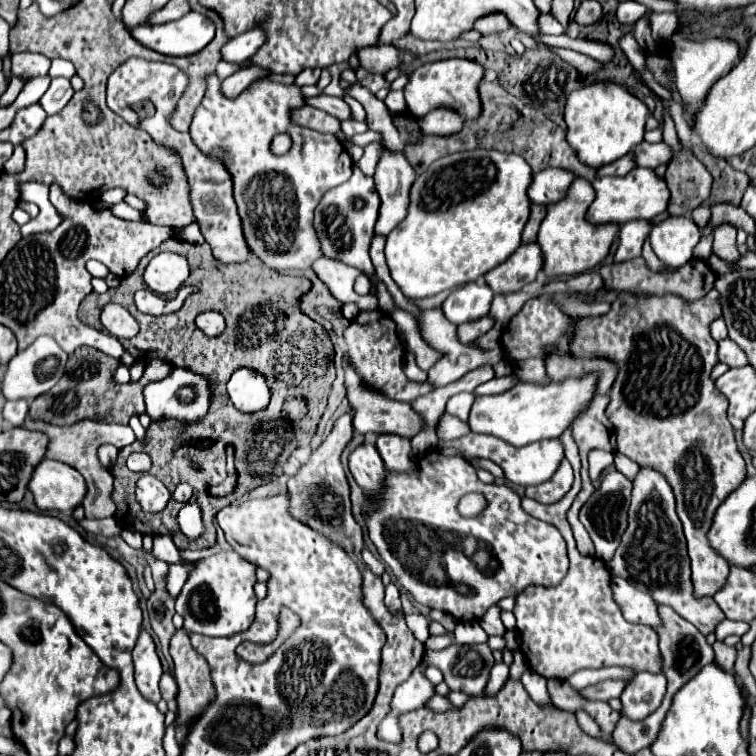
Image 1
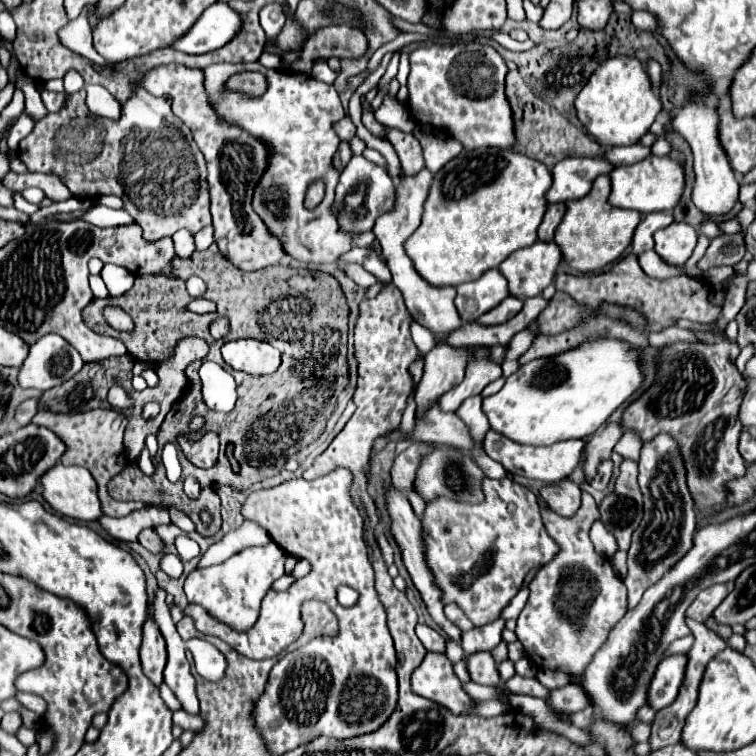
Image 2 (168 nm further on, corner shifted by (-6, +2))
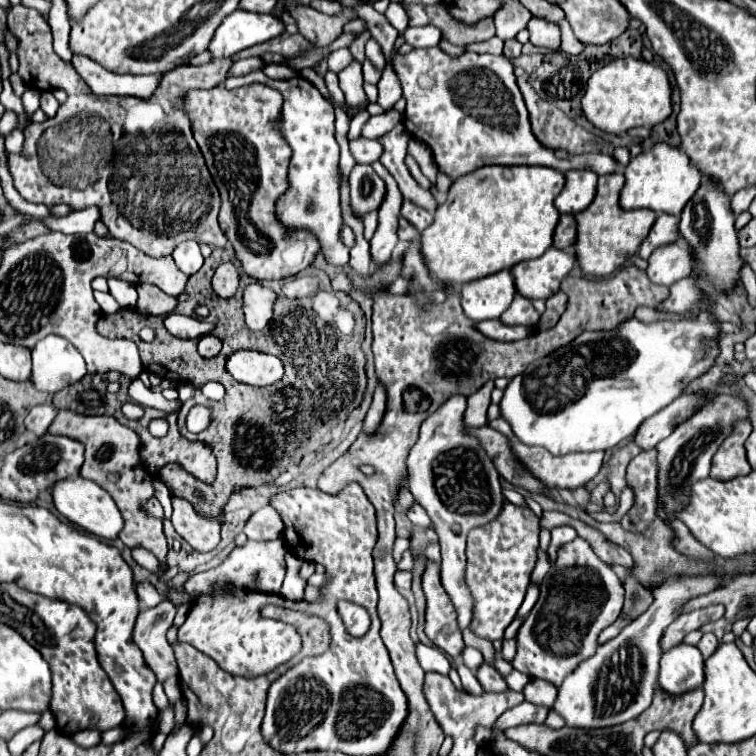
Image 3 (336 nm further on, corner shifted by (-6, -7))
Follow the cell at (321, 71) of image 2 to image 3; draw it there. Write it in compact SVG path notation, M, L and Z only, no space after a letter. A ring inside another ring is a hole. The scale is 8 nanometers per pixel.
M358 61L350 63L346 69L340 71L338 75L338 83L340 83L340 89L344 91L346 95L346 103L348 105L362 105L366 103L366 93L362 89L362 65Z

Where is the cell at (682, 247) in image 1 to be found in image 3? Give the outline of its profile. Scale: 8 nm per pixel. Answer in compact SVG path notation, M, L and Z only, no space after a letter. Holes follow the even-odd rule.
M670 243L654 249L646 269L650 281L666 287L676 283L678 279L694 275L694 271L694 259L688 247L682 243Z

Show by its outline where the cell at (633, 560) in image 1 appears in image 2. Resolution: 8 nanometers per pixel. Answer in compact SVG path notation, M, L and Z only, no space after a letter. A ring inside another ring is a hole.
M658 434L658 438L644 444L638 482L644 494L644 518L632 534L632 546L628 550L628 576L624 580L628 588L628 610L640 602L646 588L660 580L660 576L692 548L696 532L696 514L692 508L694 500L686 486L682 452L670 434Z

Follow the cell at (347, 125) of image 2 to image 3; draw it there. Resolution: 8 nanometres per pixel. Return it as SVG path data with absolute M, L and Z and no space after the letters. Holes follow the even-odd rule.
M358 137L358 139L350 141L350 153L356 159L356 163L374 163L382 155L382 147L374 139Z

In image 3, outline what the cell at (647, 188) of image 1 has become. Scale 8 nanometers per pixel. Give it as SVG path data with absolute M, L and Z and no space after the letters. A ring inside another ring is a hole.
M658 143L650 151L644 151L638 157L634 157L624 169L624 177L626 183L620 193L622 209L650 209L654 213L668 213L676 217L682 213L684 205L690 201L690 197L696 193L702 181L700 171L690 165L688 155L682 149L670 147L666 143Z

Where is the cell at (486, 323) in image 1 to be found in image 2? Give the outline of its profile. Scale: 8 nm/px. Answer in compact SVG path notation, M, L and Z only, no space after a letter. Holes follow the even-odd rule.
M508 296L506 300L502 300L496 308L492 308L490 312L482 314L478 318L480 324L502 324L506 320L510 320L512 316L516 316L520 310L522 310L524 302L520 298L514 298L514 296Z

